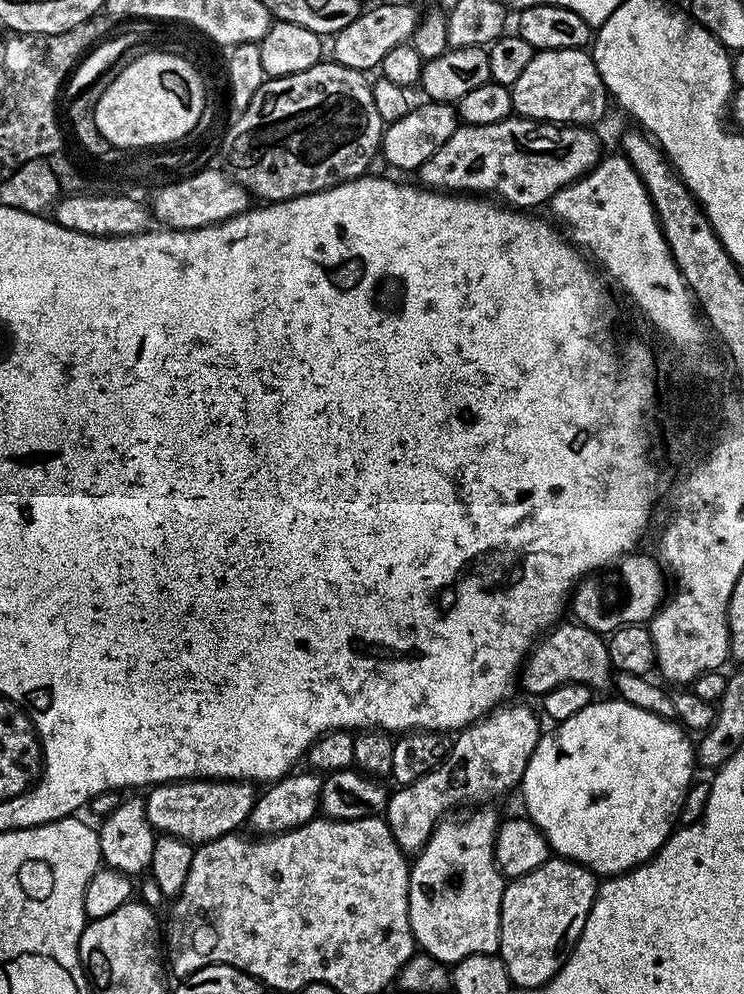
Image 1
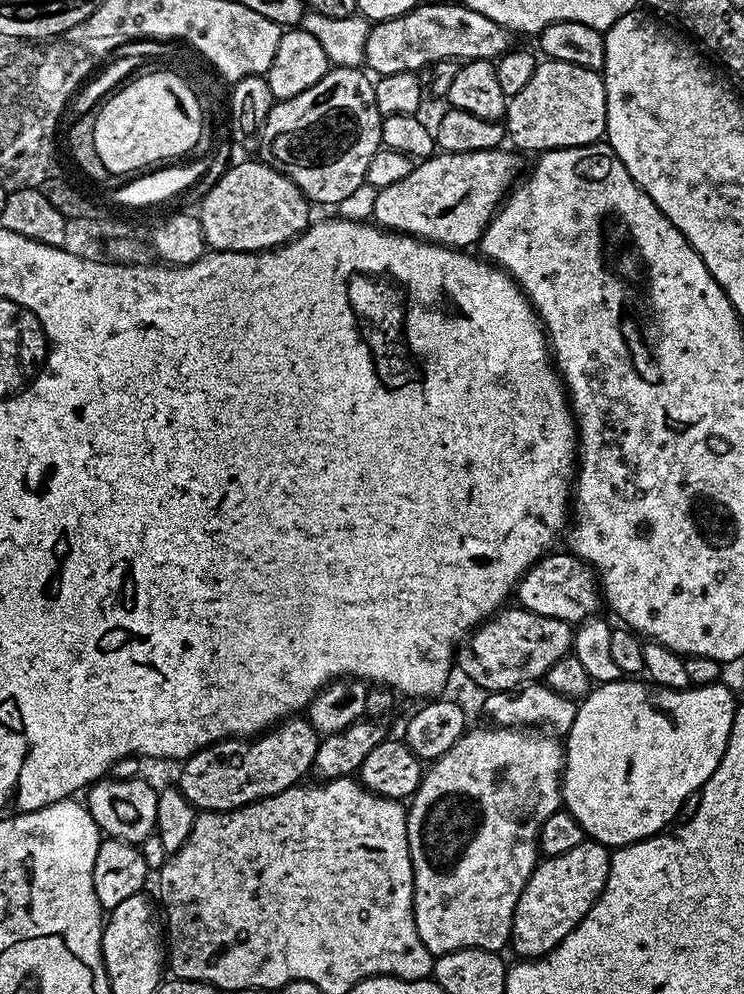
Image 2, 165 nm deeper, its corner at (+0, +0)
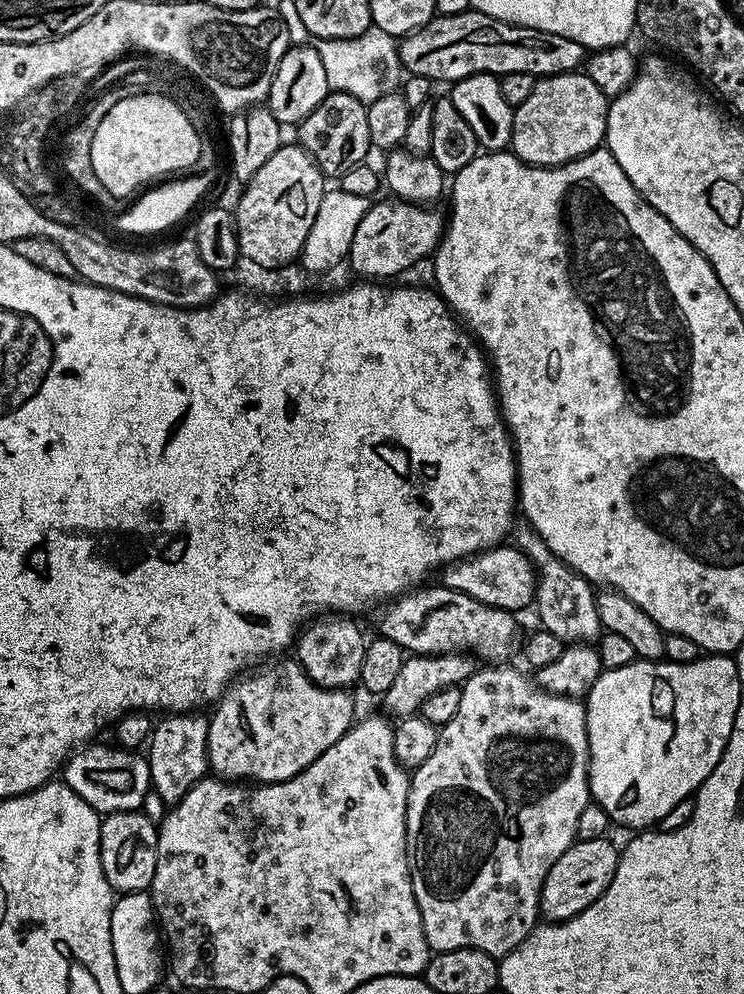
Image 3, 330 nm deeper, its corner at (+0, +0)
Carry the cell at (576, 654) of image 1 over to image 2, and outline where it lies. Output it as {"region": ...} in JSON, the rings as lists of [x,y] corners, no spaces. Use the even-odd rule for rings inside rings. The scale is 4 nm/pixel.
{"region":[[[508,606],[489,616],[461,643],[458,668],[485,693],[511,692],[525,684],[543,681],[544,675],[572,651],[573,625],[558,618],[546,618],[519,606]]]}

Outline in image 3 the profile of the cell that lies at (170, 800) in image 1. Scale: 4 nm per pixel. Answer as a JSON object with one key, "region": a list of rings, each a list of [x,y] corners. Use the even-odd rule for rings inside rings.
{"region":[[[288,658],[252,670],[257,672],[237,675],[215,705],[216,713],[211,713],[208,722],[208,767],[217,777],[260,784],[289,780],[311,766],[352,727],[353,693],[318,686],[295,659],[284,659]]]}

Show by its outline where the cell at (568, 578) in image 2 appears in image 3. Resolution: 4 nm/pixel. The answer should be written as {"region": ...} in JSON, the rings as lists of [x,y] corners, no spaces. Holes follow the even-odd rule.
{"region":[[[497,546],[489,548],[483,552],[477,552],[463,560],[456,561],[455,564],[449,564],[443,569],[442,580],[443,587],[453,588],[462,594],[468,594],[470,598],[476,598],[486,606],[501,608],[513,614],[519,613],[519,608],[524,608],[533,603],[536,598],[536,570],[531,560],[515,546]]]}

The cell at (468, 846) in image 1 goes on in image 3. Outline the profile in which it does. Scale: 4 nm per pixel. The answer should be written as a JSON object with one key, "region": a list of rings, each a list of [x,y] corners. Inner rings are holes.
{"region":[[[509,666],[481,667],[462,685],[461,702],[458,705],[457,713],[439,729],[440,741],[434,746],[434,754],[430,754],[430,758],[426,758],[426,762],[422,762],[422,766],[415,768],[410,776],[408,786],[408,817],[406,818],[406,830],[408,831],[408,871],[412,873],[414,898],[418,902],[418,910],[422,918],[424,933],[428,939],[429,949],[431,949],[433,953],[462,950],[463,948],[477,948],[486,954],[502,958],[506,954],[510,954],[510,950],[514,950],[519,946],[520,943],[532,933],[533,928],[537,927],[538,917],[540,916],[540,895],[542,894],[542,886],[546,882],[546,874],[550,874],[550,866],[554,866],[554,862],[558,862],[558,858],[562,858],[562,854],[566,854],[566,850],[576,840],[578,817],[581,816],[582,810],[586,810],[586,806],[590,803],[588,794],[588,731],[586,730],[586,718],[584,717],[585,705],[575,696],[550,694],[544,691],[541,685],[529,679],[529,677],[528,681],[518,669],[508,667]]]}

